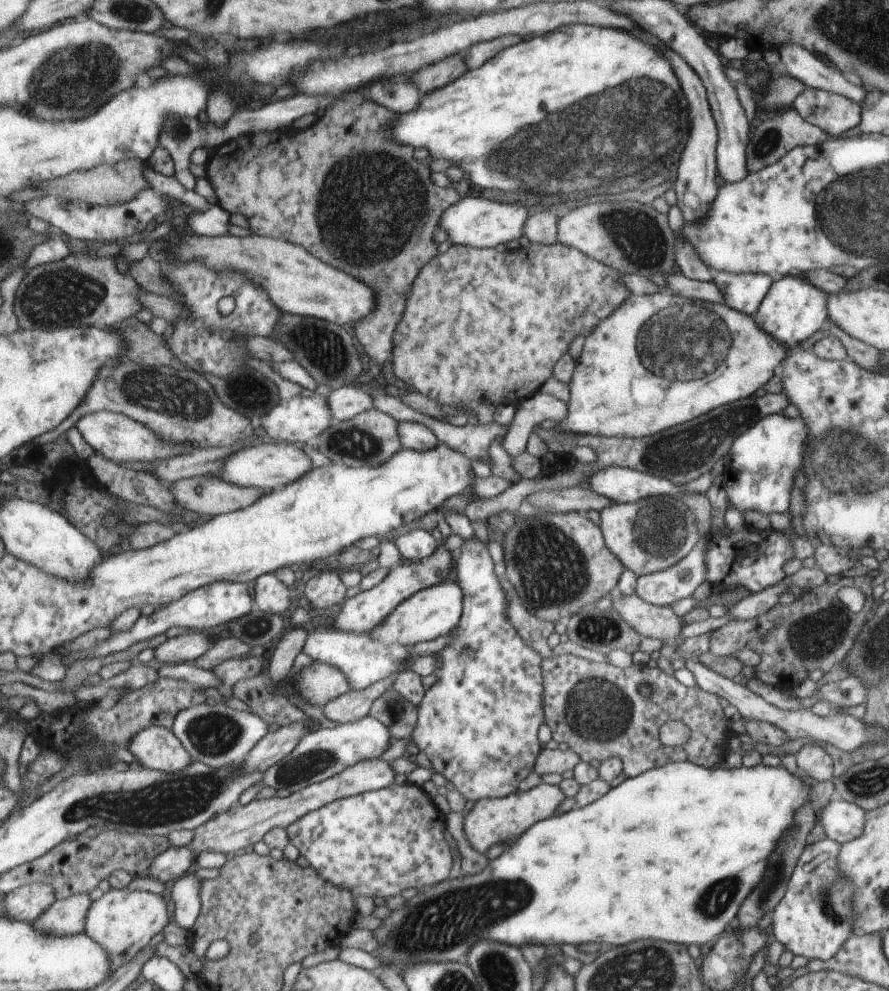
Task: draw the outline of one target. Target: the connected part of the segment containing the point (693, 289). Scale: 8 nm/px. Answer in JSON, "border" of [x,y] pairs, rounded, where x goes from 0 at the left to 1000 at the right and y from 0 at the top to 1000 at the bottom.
{"border":[[[762,273],[754,275],[747,282],[748,291],[745,292],[746,294],[759,295],[772,302],[793,303],[793,305],[813,308],[813,299],[809,297],[809,293],[801,283],[798,285],[775,283]]]}

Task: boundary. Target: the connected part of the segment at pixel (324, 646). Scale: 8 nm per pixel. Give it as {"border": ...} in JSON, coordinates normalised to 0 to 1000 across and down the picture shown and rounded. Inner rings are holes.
{"border":[[[376,634],[351,636],[346,642],[342,657],[352,666],[372,670],[388,678],[393,684],[393,690],[397,696],[408,696],[420,688],[426,688],[444,678],[451,676],[467,678],[471,682],[481,682],[489,678],[492,674],[492,664],[488,661],[481,662],[460,662],[457,652],[451,650],[429,650],[424,646],[417,646],[412,639],[381,638]]]}

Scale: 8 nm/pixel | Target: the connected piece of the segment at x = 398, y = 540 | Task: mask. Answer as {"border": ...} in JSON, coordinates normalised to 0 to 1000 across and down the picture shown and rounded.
{"border":[[[467,534],[451,541],[442,540],[440,544],[450,559],[451,566],[456,567],[489,561],[489,557],[496,552],[485,538],[476,534]]]}

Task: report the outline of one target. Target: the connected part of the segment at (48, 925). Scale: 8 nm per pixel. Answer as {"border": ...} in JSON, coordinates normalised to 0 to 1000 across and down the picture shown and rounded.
{"border":[[[89,901],[78,906],[64,908],[62,912],[45,927],[39,929],[46,940],[53,940],[55,945],[84,945],[94,940],[100,928],[100,918],[105,914],[105,902]]]}

